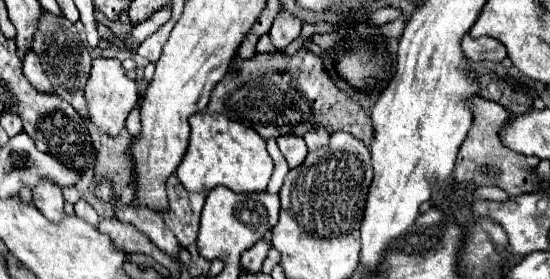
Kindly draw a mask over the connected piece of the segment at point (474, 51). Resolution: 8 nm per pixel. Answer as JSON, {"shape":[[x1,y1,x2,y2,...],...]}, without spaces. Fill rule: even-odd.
{"shape":[[470,34,462,40,462,50,464,56,470,62,482,62,482,60,490,60,490,62,502,62,508,54,502,42,498,42,492,36,482,36,482,38,472,38]]}

